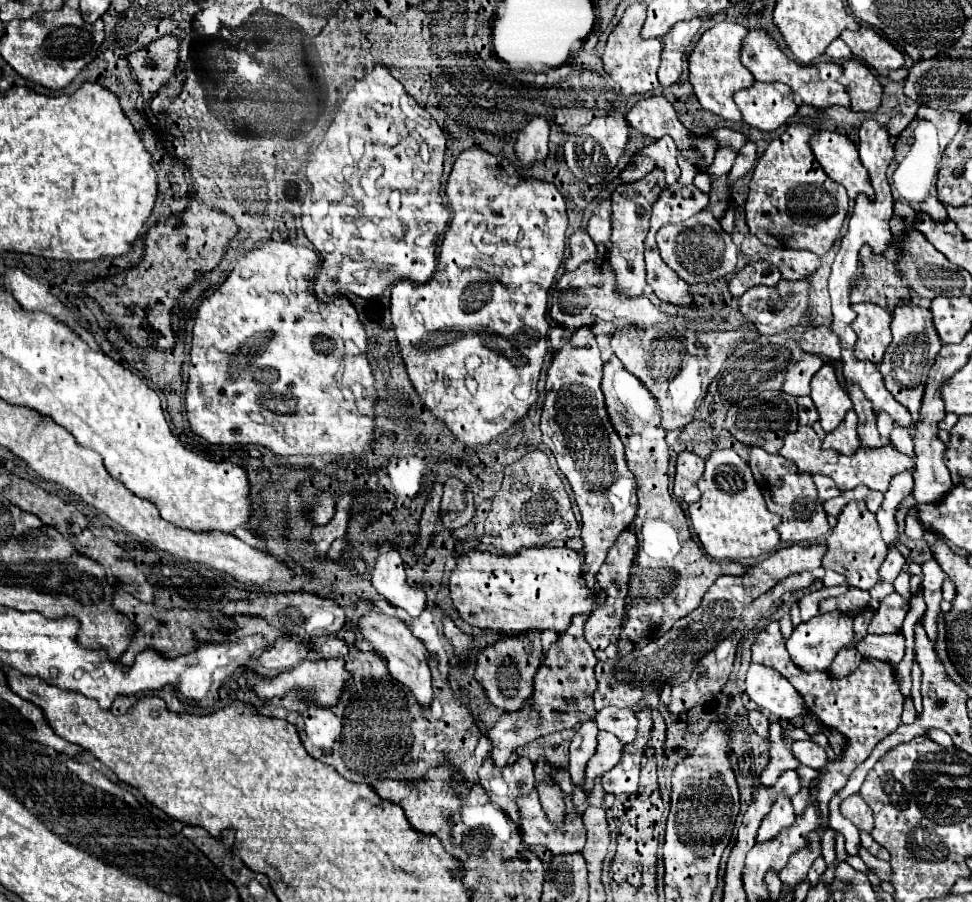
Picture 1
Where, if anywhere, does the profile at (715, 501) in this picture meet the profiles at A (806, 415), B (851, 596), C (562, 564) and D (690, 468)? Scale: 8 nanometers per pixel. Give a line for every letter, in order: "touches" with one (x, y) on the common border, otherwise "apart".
A: apart
B: apart
C: apart
D: touches (698, 486)

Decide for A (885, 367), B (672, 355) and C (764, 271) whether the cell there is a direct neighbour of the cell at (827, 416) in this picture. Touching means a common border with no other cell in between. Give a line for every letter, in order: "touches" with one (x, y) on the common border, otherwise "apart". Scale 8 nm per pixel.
A: apart
B: apart
C: apart

